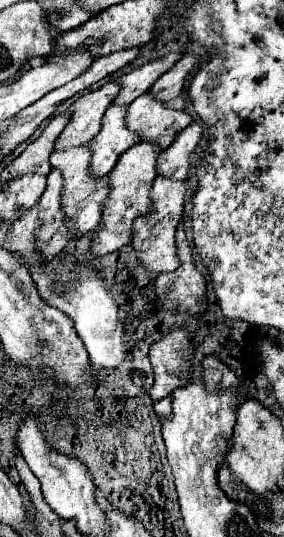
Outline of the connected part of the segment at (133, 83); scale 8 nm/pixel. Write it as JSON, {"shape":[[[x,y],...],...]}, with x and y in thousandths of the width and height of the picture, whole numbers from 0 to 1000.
{"shape":[[[595,99],[553,114],[532,114],[504,125],[468,128],[461,136],[440,136],[412,147],[412,155],[426,158],[419,177],[398,184],[398,196],[454,196],[468,192],[489,177],[518,173],[532,166],[532,158],[581,136],[595,132],[623,114],[630,114],[637,99]]]}

